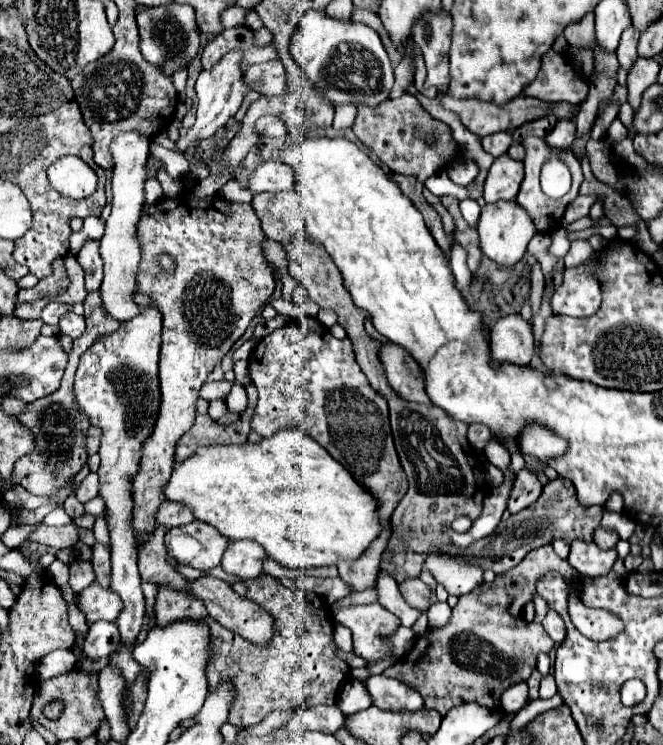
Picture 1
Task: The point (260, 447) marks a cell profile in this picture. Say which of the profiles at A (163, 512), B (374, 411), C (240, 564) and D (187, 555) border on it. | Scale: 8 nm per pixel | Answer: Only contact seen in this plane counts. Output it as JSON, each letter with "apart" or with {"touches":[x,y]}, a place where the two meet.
{"A":{"touches":[183,505]},"B":{"touches":[350,476]},"C":{"touches":[253,541]},"D":{"touches":[213,527]}}

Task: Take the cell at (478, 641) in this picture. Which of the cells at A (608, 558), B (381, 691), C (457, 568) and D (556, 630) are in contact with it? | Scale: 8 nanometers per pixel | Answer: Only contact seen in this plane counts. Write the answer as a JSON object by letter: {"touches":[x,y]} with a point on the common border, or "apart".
{"A":{"touches":[571,566]},"B":{"touches":[407,685]},"C":{"touches":[471,590]},"D":{"touches":[547,633]}}

